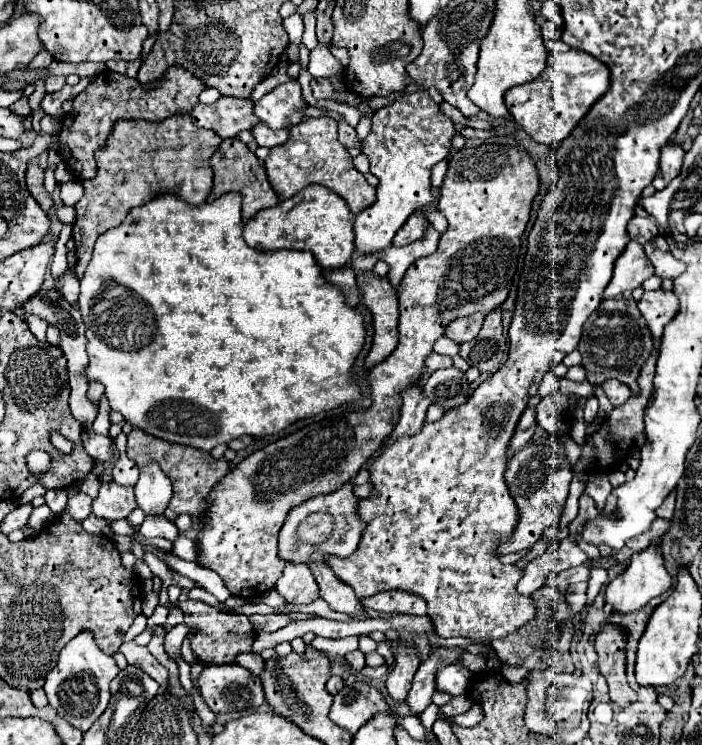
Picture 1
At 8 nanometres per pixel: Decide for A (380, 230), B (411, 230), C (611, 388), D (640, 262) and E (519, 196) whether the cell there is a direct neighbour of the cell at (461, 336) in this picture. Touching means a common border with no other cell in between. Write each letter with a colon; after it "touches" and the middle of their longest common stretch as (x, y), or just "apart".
A: apart
B: apart
C: apart
D: apart
E: touches (461, 317)

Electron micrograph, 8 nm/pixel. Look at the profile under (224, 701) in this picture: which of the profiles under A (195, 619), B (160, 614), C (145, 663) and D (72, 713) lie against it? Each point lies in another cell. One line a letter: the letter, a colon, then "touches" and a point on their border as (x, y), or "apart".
A: touches (220, 664)
B: apart
C: apart
D: apart

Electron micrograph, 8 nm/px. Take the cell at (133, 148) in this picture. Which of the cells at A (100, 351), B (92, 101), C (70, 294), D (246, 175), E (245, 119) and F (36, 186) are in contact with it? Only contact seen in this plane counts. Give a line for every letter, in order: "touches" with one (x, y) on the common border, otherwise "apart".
A: touches (127, 215)
B: touches (126, 119)
C: touches (75, 276)
D: touches (212, 170)
E: touches (205, 128)
F: apart

